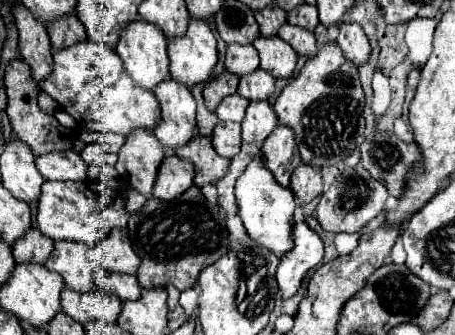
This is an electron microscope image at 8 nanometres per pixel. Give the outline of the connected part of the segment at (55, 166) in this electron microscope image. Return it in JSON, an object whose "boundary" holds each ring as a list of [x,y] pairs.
{"boundary":[[[62,151],[62,153],[48,153],[36,159],[36,167],[46,181],[86,181],[88,179],[88,165],[82,161],[78,153]]]}

